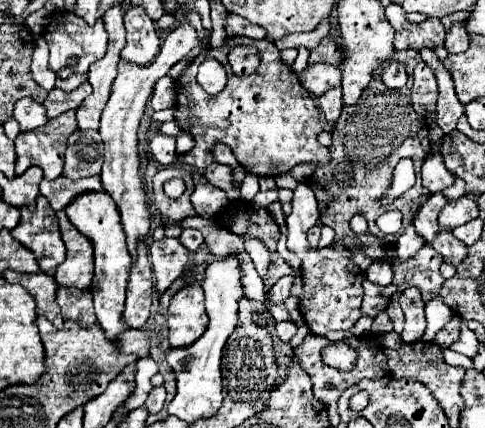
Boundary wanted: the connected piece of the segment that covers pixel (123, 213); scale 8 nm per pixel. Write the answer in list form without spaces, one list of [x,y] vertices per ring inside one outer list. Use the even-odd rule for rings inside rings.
[[[184,21],[176,29],[170,31],[170,35],[166,37],[166,45],[160,49],[160,53],[149,66],[138,67],[134,63],[120,63],[118,77],[112,85],[110,98],[102,112],[98,129],[104,145],[100,177],[104,191],[114,199],[114,203],[120,211],[120,219],[122,219],[122,227],[126,233],[126,245],[128,245],[130,255],[136,255],[138,243],[148,241],[150,223],[152,223],[152,211],[146,201],[146,187],[144,187],[142,173],[140,173],[140,165],[142,165],[138,151],[140,119],[142,119],[146,101],[148,101],[156,81],[160,77],[164,77],[172,65],[176,65],[186,53],[190,53],[198,45],[200,45],[200,37],[198,37],[196,29]]]

